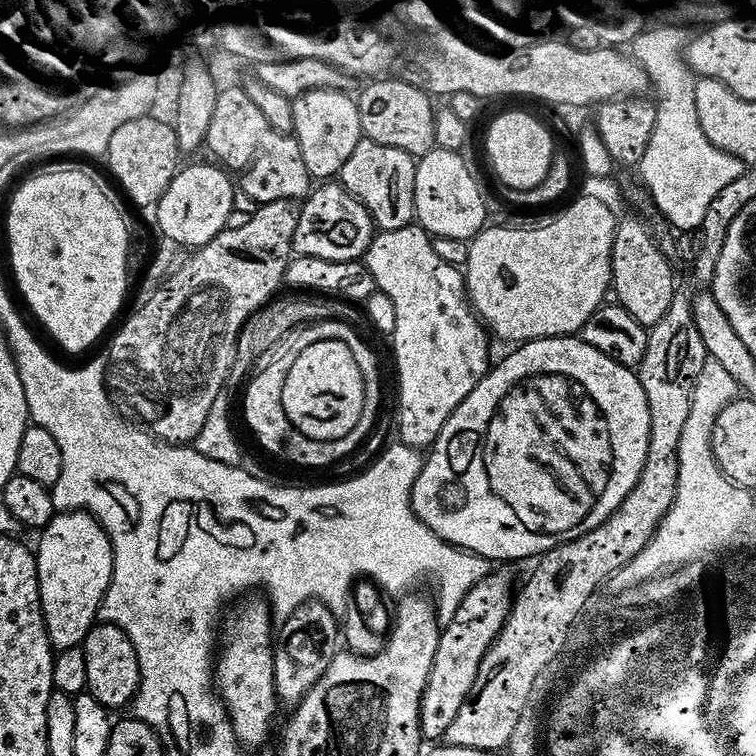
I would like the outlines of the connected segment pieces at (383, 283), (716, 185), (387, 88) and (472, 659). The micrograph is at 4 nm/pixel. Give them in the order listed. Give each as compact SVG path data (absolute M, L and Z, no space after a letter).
M413 222L398 230L377 231L364 251L362 263L368 267L370 274L374 274L377 289L384 292L390 302L394 302L394 330L390 333L390 340L392 352L396 355L396 376L400 379L399 439L411 448L427 449L436 441L452 411L487 374L490 367L490 333L468 302L463 271L438 258L432 236L419 223Z
M676 26L650 28L643 29L630 45L632 59L642 66L657 96L654 131L638 171L655 209L659 209L677 231L695 231L715 195L738 178L746 165L729 152L718 150L698 125L698 114L694 110L698 78L684 59L688 34Z
M376 78L361 90L356 100L363 139L382 142L382 146L398 146L414 157L427 154L436 142L436 108L434 100L419 83L408 80Z
M504 588L504 600L476 600L476 592L468 592L462 602L458 602L458 610L454 610L451 620L443 625L438 650L434 654L434 666L420 703L420 734L425 741L444 740L446 730L450 730L450 722L454 722L458 710L462 710L462 702L466 702L474 686L478 666L486 650L495 642L506 622L513 599L514 588Z

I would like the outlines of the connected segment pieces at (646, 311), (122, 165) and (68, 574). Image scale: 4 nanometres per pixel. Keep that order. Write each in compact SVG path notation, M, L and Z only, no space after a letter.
M631 215L616 221L610 288L614 296L616 292L615 303L627 310L644 329L650 329L661 321L666 310L670 310L670 302L676 297L678 285L672 277L672 264L667 254L656 245L651 230L640 221L643 219L639 215Z
M149 114L130 118L130 122L122 122L122 126L110 134L106 161L113 178L134 203L154 206L160 201L166 186L170 186L176 177L176 159L180 160L181 156L173 125L167 119L159 120L156 114Z
M83 510L57 512L52 521L39 529L40 541L34 544L40 609L44 624L48 628L48 641L53 649L78 648L83 645L86 634L97 623L100 604L104 601L106 590L112 584L112 543L106 530L96 521L96 517Z

